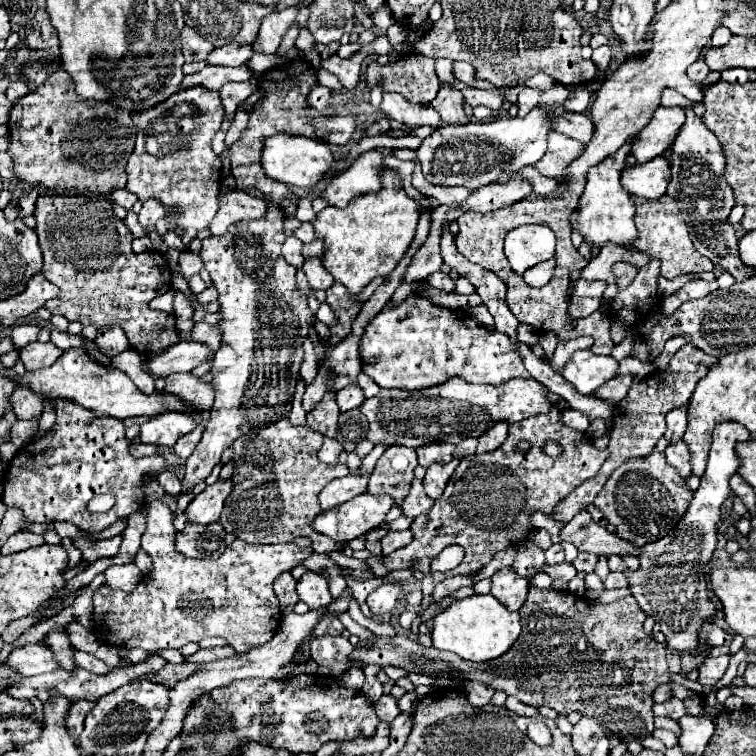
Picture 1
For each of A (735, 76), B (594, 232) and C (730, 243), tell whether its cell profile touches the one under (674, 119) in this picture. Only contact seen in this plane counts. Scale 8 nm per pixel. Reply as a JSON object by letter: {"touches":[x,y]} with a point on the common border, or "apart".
{"A":"apart","B":{"touches":[631,146]},"C":{"touches":[681,127]}}

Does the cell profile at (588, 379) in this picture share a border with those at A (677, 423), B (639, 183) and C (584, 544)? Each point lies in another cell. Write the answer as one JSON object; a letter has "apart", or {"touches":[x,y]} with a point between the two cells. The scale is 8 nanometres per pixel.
{"A":"apart","B":"apart","C":"apart"}

